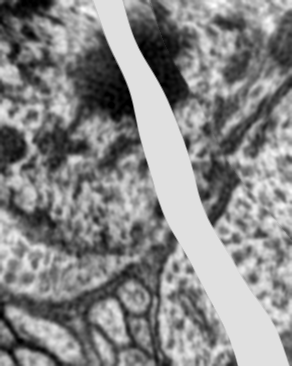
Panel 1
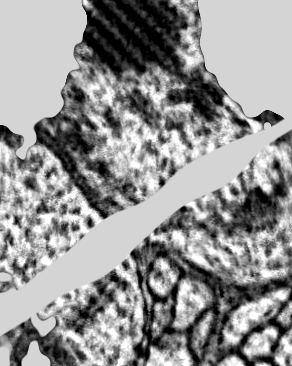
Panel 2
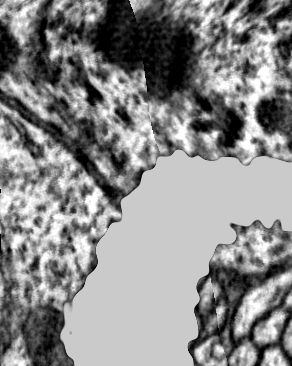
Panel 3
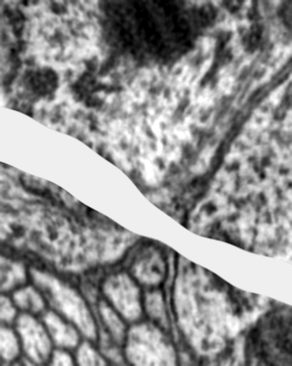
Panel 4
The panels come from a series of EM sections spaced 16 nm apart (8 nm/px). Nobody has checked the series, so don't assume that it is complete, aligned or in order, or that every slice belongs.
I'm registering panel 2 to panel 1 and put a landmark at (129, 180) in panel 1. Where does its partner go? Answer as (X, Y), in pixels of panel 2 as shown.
(131, 137)

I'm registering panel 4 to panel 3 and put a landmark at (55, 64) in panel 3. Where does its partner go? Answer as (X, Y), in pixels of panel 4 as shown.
(245, 33)

